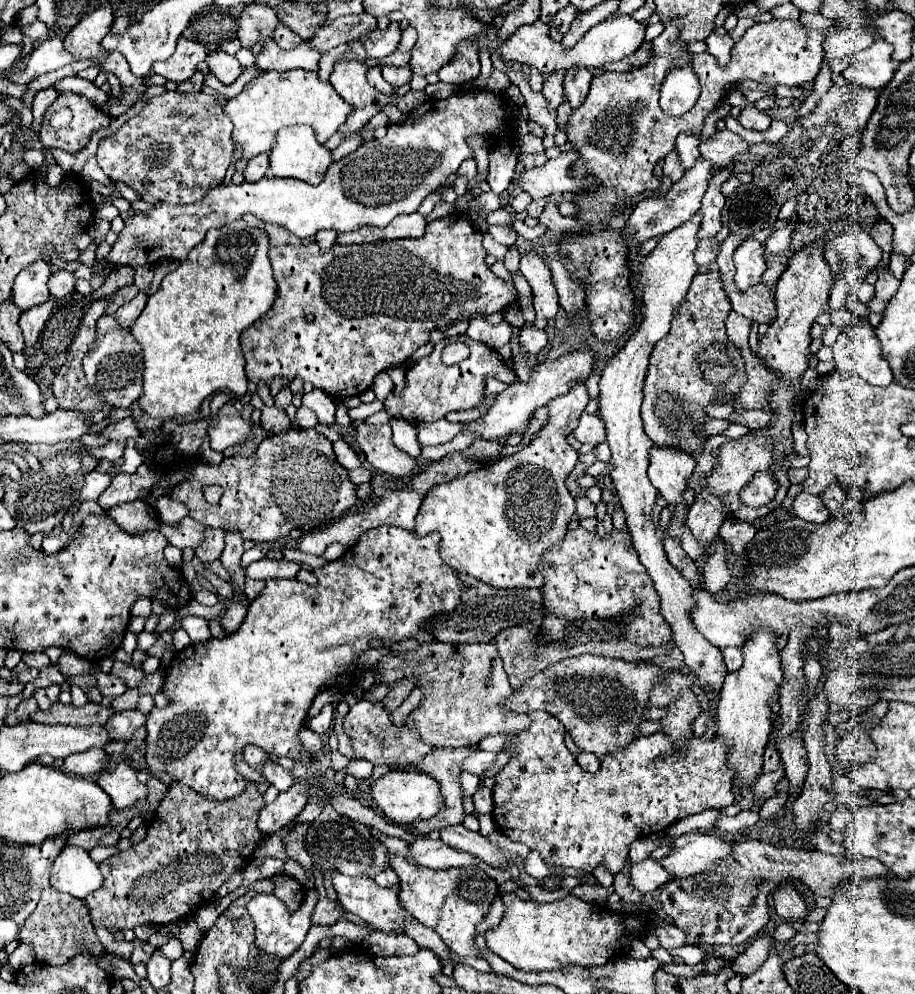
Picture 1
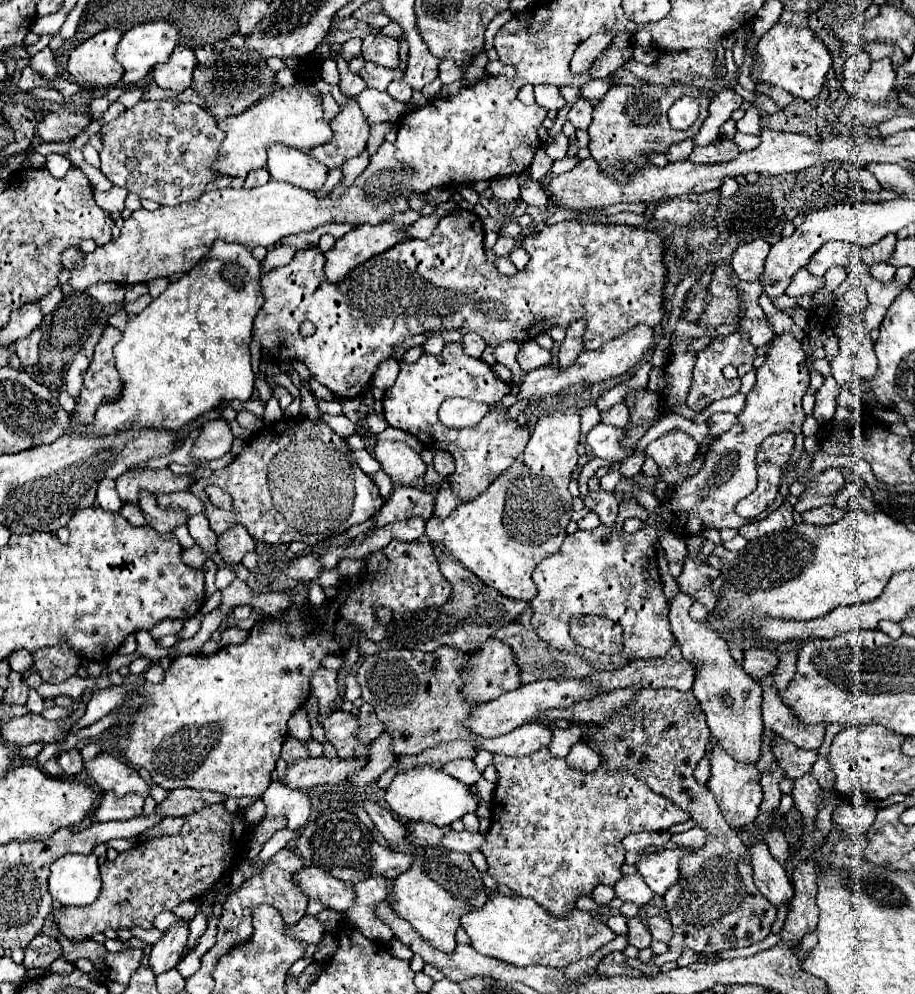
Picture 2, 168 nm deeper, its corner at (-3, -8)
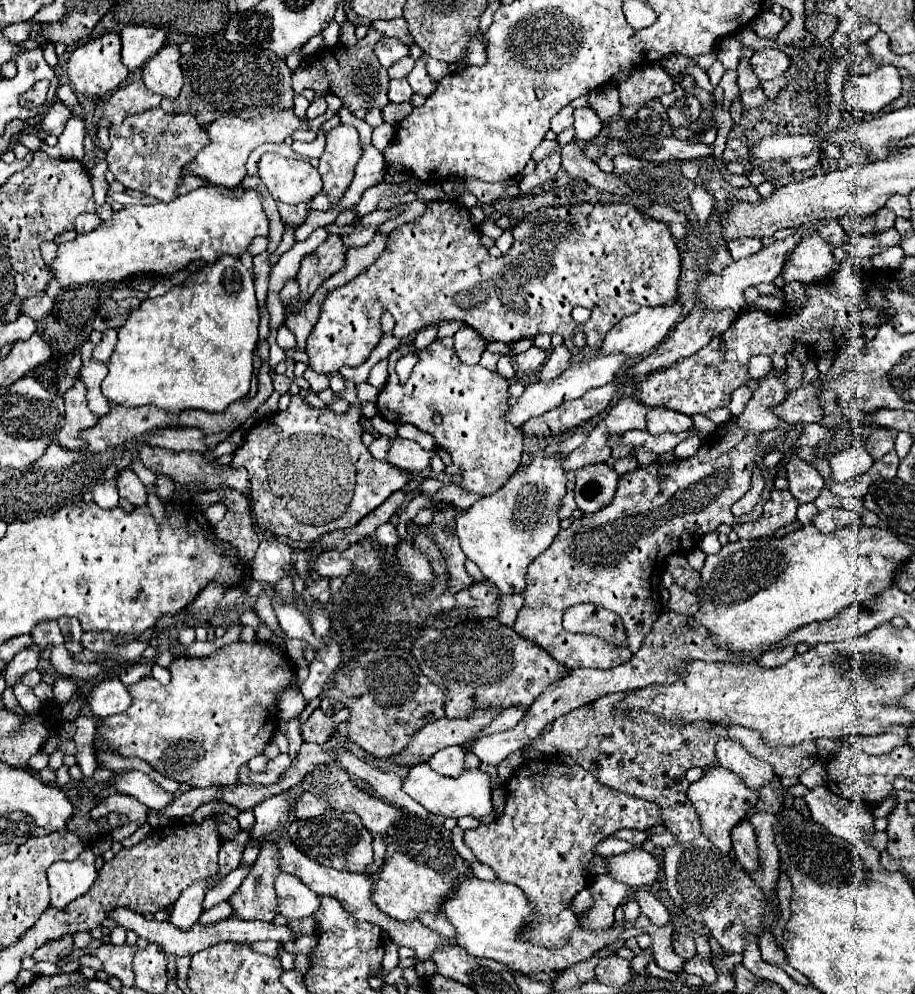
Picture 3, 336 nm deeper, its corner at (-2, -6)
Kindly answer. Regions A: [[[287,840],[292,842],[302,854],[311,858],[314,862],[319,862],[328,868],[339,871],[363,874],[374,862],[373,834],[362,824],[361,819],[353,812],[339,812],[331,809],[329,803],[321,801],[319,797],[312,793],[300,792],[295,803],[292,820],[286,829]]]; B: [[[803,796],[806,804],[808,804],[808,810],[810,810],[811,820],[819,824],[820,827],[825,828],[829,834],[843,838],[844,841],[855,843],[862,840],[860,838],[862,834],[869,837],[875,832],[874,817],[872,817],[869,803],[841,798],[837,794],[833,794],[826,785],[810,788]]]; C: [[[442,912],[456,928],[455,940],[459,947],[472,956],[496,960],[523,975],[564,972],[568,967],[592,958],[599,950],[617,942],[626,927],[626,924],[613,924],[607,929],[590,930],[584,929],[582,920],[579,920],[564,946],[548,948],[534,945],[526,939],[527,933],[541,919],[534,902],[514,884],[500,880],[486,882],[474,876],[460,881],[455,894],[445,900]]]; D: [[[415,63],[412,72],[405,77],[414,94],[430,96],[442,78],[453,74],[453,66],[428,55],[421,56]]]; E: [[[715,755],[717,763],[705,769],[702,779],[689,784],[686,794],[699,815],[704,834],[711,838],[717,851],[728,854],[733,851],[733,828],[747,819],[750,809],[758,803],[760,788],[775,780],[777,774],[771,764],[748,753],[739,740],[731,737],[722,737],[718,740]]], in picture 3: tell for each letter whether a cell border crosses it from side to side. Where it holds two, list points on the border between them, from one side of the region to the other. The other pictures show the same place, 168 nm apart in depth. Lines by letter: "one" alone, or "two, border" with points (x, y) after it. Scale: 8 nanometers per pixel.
A: two, border (330, 808), (316, 817), (292, 818)
B: one
C: one
D: two, border (425, 55), (425, 69), (429, 77), (436, 83)
E: two, border (716, 764), (731, 769), (741, 778), (745, 785), (758, 791)

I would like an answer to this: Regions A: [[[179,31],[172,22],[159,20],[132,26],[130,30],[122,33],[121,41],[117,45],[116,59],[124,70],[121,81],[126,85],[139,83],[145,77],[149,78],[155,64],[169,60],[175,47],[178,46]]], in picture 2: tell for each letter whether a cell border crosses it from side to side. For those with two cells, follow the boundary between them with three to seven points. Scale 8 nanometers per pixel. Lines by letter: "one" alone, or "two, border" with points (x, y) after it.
A: one

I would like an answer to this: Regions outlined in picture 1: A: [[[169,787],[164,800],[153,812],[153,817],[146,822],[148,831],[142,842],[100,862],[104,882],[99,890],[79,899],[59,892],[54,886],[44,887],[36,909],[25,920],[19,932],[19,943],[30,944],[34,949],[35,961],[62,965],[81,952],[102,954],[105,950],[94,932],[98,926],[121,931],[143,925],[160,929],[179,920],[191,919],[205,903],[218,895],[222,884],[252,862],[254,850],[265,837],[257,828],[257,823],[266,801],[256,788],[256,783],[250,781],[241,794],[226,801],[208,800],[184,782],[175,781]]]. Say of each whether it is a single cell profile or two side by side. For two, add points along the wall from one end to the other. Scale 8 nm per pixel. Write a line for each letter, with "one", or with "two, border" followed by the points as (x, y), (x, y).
A: two, border (83, 899), (91, 924), (94, 927)

